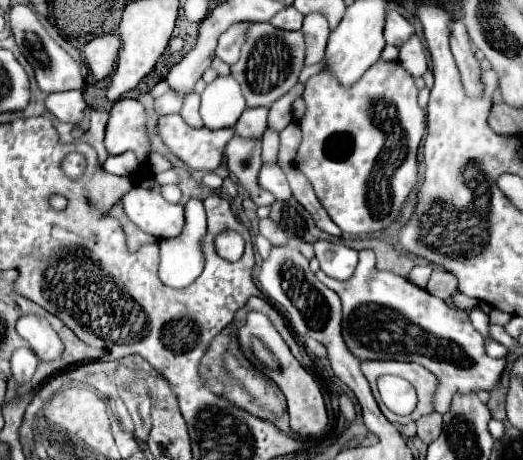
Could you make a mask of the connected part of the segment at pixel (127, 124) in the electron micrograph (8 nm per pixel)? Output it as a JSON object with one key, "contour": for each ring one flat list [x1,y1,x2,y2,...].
{"contour":[[136,99,116,101,110,111,110,121,106,127,106,149,110,155,122,155,132,151,140,161,138,181,150,177,148,155,150,155,150,137,146,129,146,111]]}

